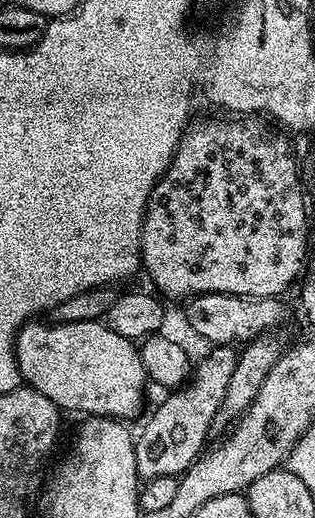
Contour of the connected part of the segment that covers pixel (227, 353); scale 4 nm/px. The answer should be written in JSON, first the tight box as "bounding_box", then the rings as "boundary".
{"bounding_box":[134,346,239,481],"boundary":[[[214,346],[209,349],[210,356],[195,363],[189,381],[181,388],[171,391],[154,408],[154,413],[146,420],[142,433],[134,436],[134,454],[136,458],[136,470],[143,481],[161,476],[181,477],[183,472],[193,466],[194,461],[202,454],[206,440],[206,434],[210,434],[214,425],[214,418],[224,402],[224,394],[228,394],[228,382],[232,378],[232,372],[236,370],[239,353],[230,346]]]}

